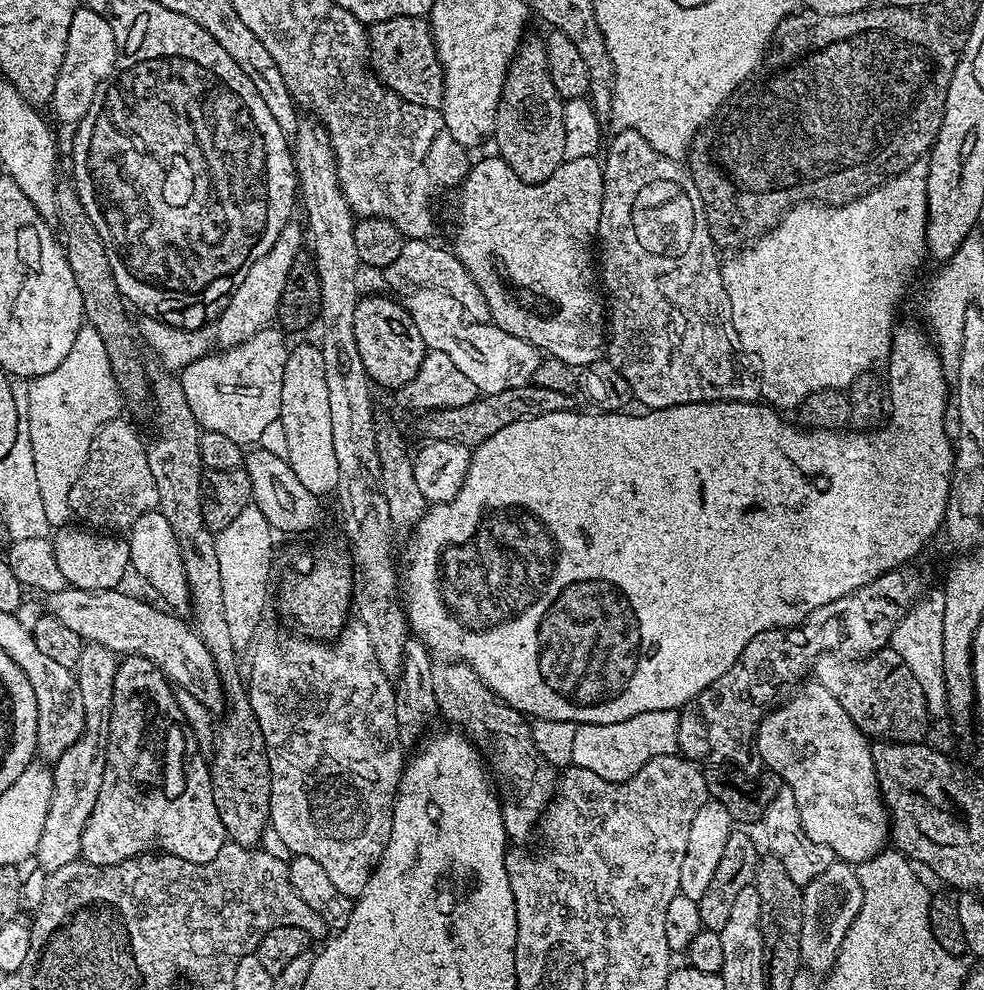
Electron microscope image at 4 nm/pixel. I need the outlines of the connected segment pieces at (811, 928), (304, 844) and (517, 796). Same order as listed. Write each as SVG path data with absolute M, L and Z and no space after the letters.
M837 862L831 864L814 882L803 885L804 897L802 898L802 938L800 939L800 962L809 973L827 974L832 969L832 964L836 961L838 950L866 899L866 891L860 885L861 877L856 877L857 869L847 862Z
M358 618L344 625L344 631L331 642L314 640L303 634L291 636L280 628L261 627L257 631L251 645L252 673L247 673L246 687L250 698L250 710L254 710L254 718L258 718L258 726L262 726L262 738L266 738L266 754L270 758L270 827L276 831L278 838L286 842L292 856L314 858L330 882L342 894L353 898L362 894L370 874L376 863L386 850L386 842L390 842L390 826L392 825L392 807L396 801L396 791L404 773L406 748L399 741L399 724L395 717L395 694L393 681L378 666L378 658L374 655L374 645L370 642L370 634L366 626Z
M438 662L435 663L432 668L432 679L434 685L434 696L436 698L438 711L437 713L443 716L444 719L448 720L453 727L459 728L463 735L476 745L477 749L486 757L487 765L491 770L490 776L494 781L494 787L500 798L500 809L502 810L502 816L504 818L504 828L508 832L509 841L512 842L524 842L524 839L531 834L532 831L537 831L538 825L541 823L542 817L544 815L545 808L552 803L553 796L556 795L556 786L558 783L558 772L555 765L547 762L545 756L537 748L537 744L533 740L532 724L523 712L514 710L512 706L506 703L500 696L493 694L493 692L482 683L481 679L478 678L477 672L474 669L465 666L460 662Z

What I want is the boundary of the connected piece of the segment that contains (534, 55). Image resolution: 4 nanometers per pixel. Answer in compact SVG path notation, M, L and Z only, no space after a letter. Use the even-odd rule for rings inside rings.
M531 36L521 40L520 49L508 68L502 98L498 102L494 145L498 155L508 163L510 170L514 170L514 174L518 174L518 178L522 178L522 182L541 184L565 161L564 101L558 90L554 90L554 82L550 82L544 40Z

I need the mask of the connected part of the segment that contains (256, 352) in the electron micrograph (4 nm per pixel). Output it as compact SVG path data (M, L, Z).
M269 326L238 346L203 356L179 369L186 402L190 402L190 410L203 431L226 434L241 446L252 446L271 424L273 427L279 421L282 374L290 351L284 339L285 333L279 327Z

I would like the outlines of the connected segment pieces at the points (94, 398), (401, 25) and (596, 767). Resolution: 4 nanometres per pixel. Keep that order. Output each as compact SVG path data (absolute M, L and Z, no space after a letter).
M85 322L70 346L70 354L50 374L35 377L28 386L28 421L30 422L30 446L34 446L34 470L38 477L38 490L42 493L42 506L46 513L49 529L63 528L73 519L70 510L70 490L82 474L82 466L88 457L90 442L94 434L106 422L121 415L122 397L116 385L116 375L110 368L110 358L102 342L102 334Z
M399 16L367 29L370 67L376 79L406 102L439 109L444 97L444 75L438 62L432 25L422 16Z
M650 710L646 714L634 714L634 718L626 718L626 722L581 724L574 734L572 764L582 770L594 770L598 778L621 784L623 780L638 774L638 770L642 770L642 766L646 766L646 762L650 762L656 756L670 756L677 751L679 721L680 713L677 710Z

